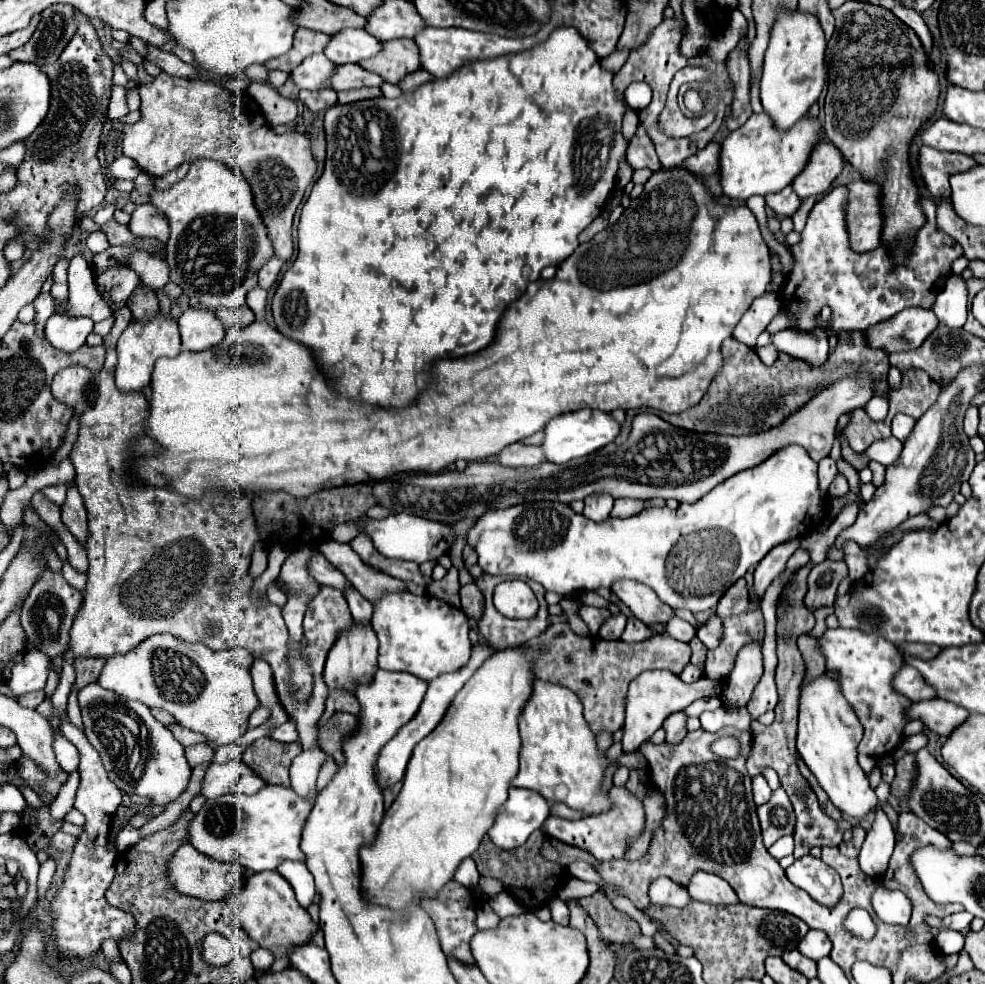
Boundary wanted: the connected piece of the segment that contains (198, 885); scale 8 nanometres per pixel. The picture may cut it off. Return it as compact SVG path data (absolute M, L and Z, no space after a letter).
M184 842L178 846L178 850L172 854L170 862L166 864L166 880L174 884L174 888L180 894L202 898L202 900L222 900L228 892L240 886L244 876L244 868L240 864L232 862L218 862L202 852L198 852L190 842Z

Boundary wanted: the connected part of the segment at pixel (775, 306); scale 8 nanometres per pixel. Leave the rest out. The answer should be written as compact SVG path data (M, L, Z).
M766 292L742 316L738 326L734 328L734 338L742 340L742 344L754 346L758 334L766 330L766 326L778 314L778 310L780 310L780 296L774 292Z

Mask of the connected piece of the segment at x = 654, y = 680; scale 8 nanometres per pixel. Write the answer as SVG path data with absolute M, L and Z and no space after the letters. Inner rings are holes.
M648 670L642 672L638 678L634 678L630 682L626 700L624 700L624 708L626 708L626 720L622 726L622 748L624 752L634 752L638 750L638 746L642 742L646 742L658 728L662 728L662 722L674 714L684 710L688 704L692 704L698 698L706 698L706 696L718 696L722 690L718 680L712 678L700 678L698 682L686 684L682 682L676 674L668 672L668 670Z

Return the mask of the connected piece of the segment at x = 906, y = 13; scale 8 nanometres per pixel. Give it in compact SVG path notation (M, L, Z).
M902 6L892 8L892 12L894 12L896 18L900 18L906 26L910 26L910 28L918 34L918 38L920 38L924 50L926 50L926 56L928 56L928 66L934 66L932 60L930 60L930 52L932 52L932 34L930 34L928 26L924 24L922 16L920 16L918 12L914 12L914 10L910 10L910 8L902 8Z

